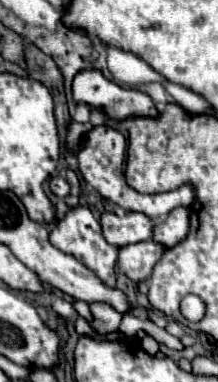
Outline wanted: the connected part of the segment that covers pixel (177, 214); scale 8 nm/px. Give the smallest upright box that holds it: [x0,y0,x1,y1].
[152,207,188,247]

